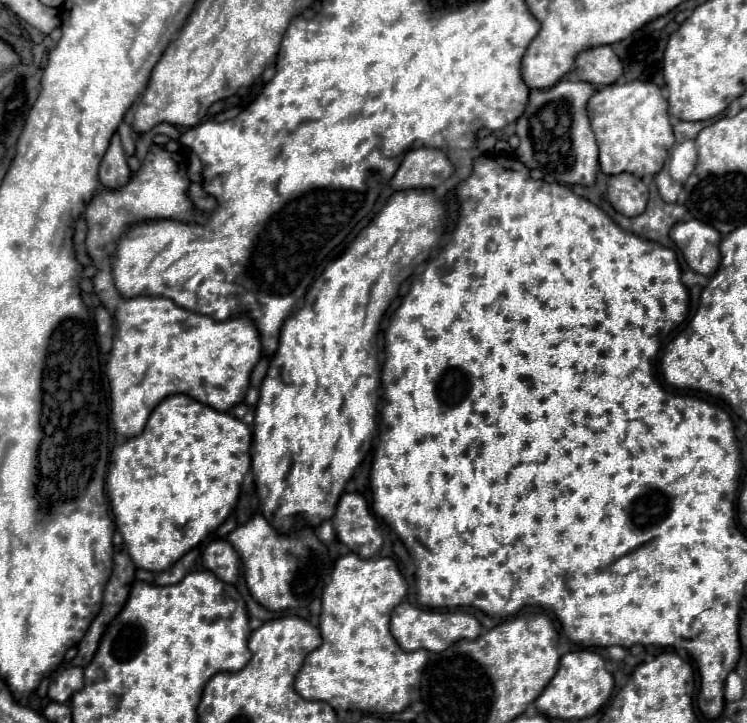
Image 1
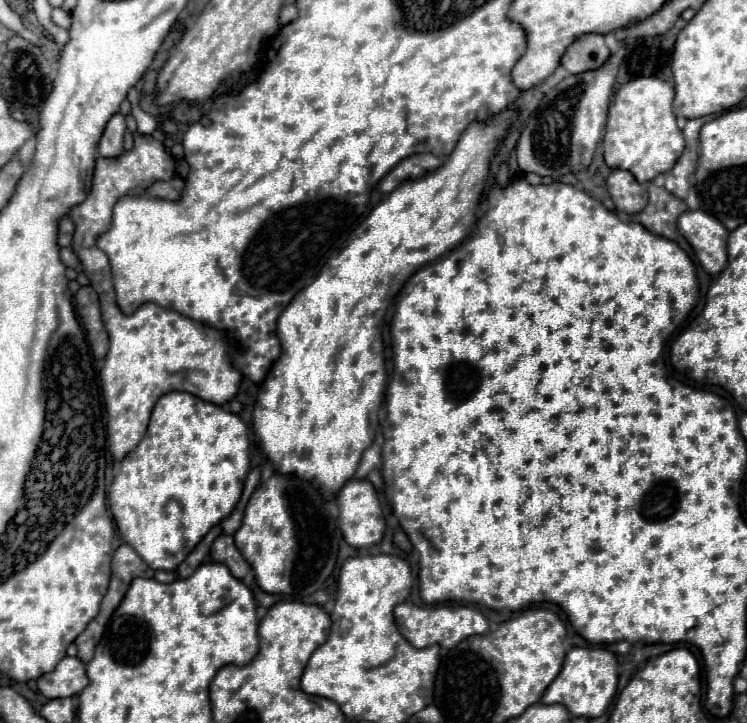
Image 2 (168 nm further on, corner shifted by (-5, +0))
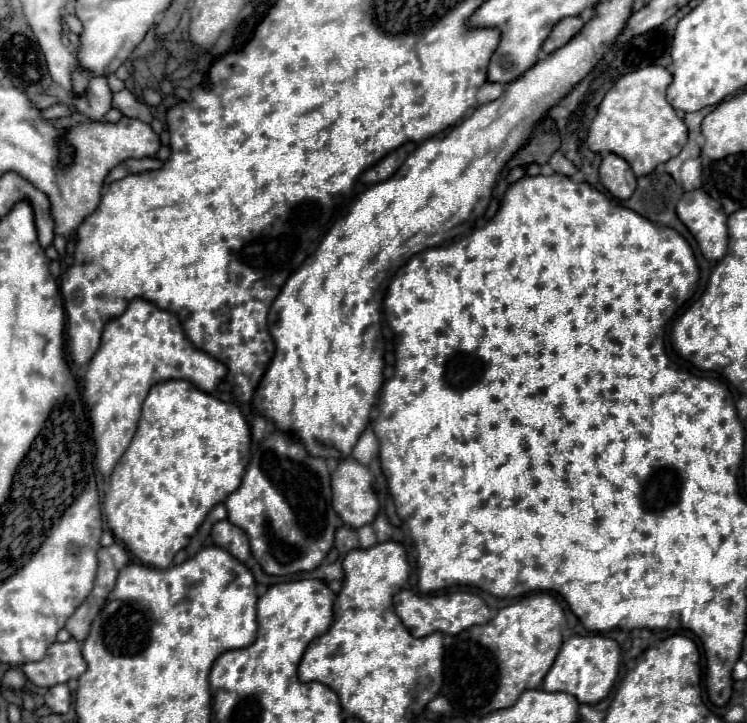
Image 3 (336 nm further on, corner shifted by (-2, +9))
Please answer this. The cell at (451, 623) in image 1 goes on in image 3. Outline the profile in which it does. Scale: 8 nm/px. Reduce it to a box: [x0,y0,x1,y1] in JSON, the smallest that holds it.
[393,590,491,638]

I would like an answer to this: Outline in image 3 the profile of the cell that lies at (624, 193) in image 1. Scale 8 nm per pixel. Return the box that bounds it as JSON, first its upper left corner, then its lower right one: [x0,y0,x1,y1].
[599,154,637,200]

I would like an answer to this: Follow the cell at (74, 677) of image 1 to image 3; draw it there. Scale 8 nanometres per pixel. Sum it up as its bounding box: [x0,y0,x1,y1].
[23,640,87,688]

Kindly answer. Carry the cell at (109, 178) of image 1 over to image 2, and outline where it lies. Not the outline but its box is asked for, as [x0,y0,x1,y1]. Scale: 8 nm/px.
[96,113,126,157]

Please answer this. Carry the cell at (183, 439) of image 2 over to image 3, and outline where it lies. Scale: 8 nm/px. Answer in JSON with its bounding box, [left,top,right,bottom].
[102,380,251,568]

